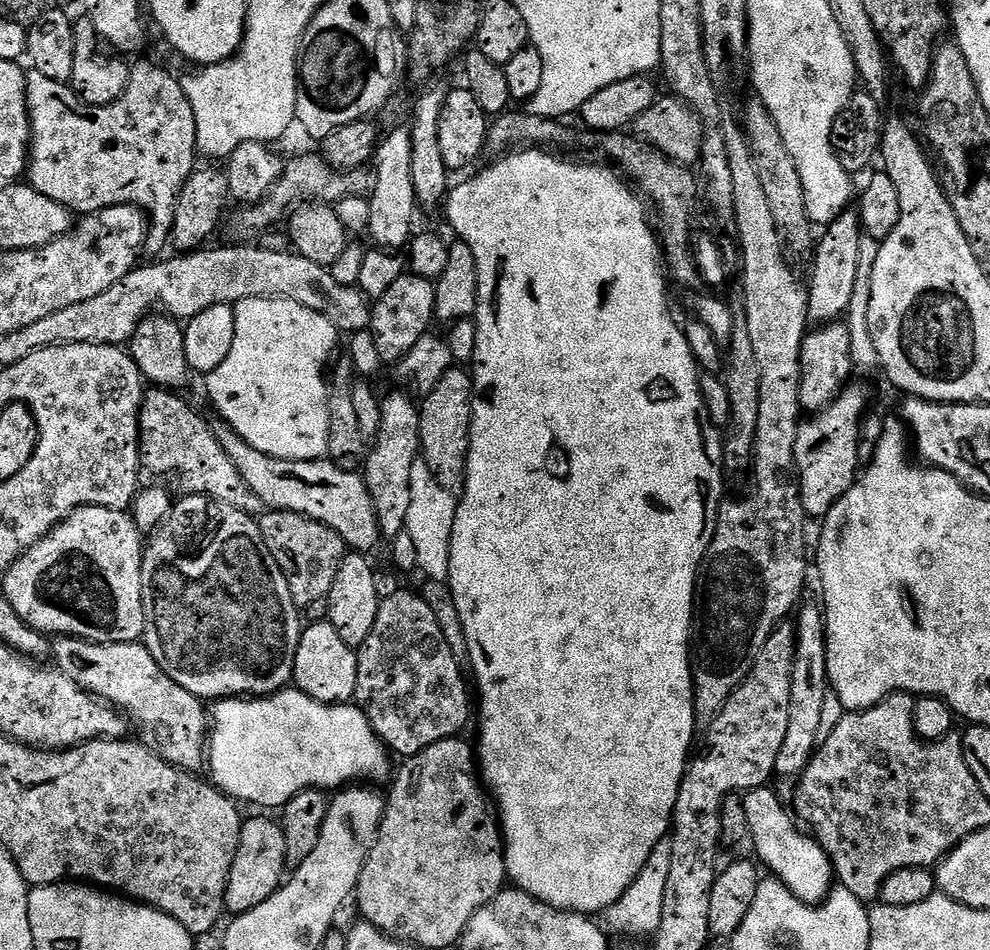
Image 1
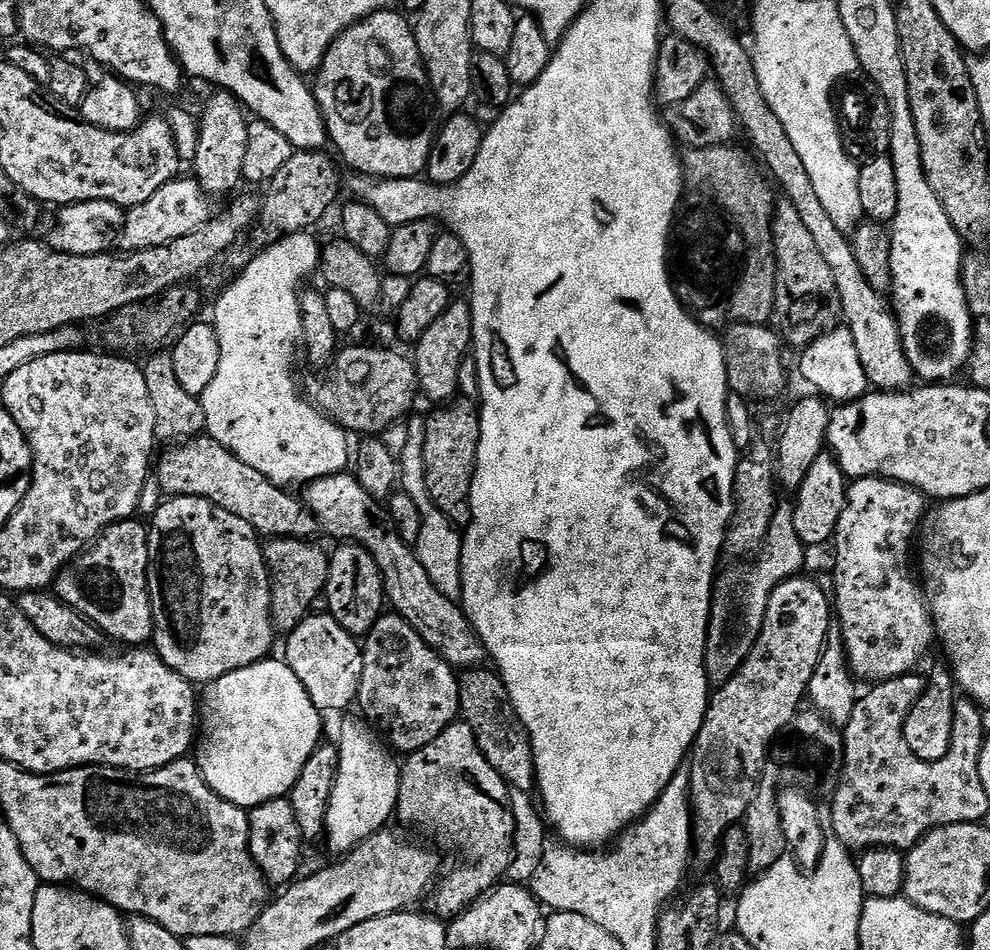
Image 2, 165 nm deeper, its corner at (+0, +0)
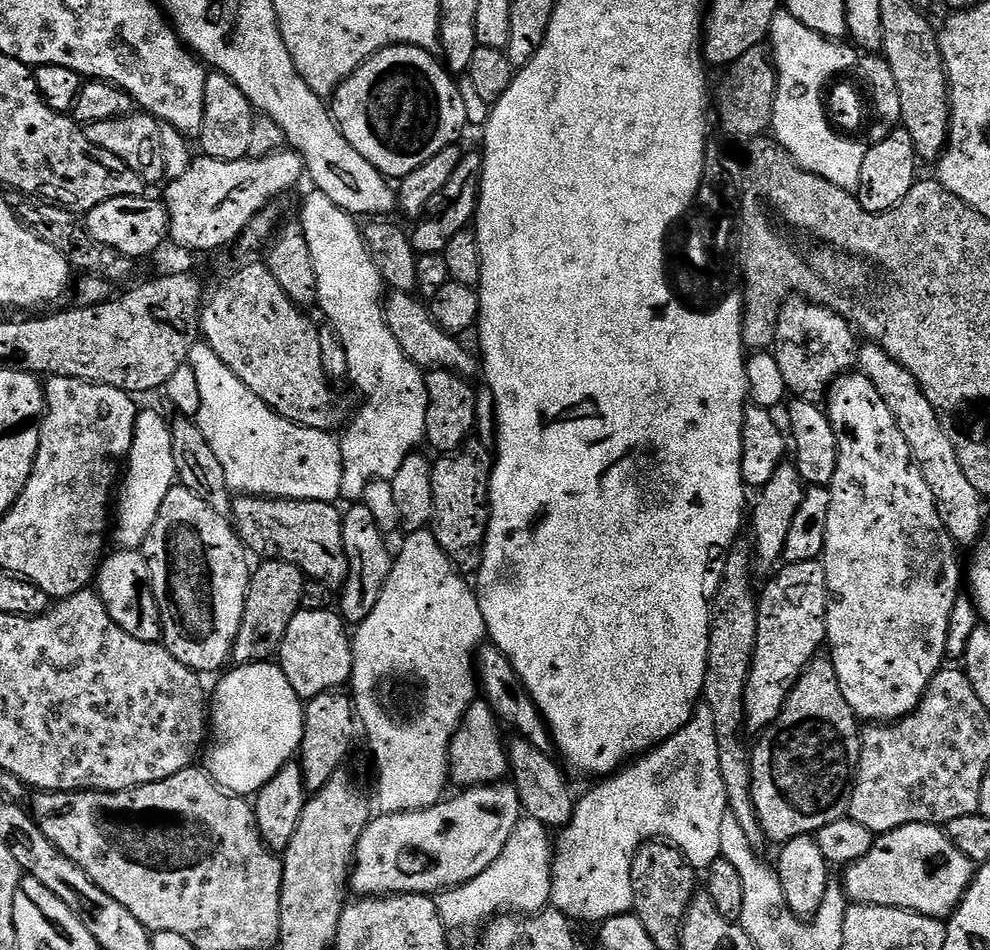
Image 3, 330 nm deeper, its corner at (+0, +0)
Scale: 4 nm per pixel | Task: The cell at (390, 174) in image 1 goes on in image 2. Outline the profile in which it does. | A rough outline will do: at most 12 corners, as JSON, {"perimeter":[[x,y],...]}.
{"perimeter":[[359,20],[314,73],[353,173],[428,167],[438,109],[413,25]]}

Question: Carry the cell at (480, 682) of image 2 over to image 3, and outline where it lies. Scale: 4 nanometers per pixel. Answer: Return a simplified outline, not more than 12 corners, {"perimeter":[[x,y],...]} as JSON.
{"perimeter":[[521,738],[507,745],[511,781],[527,819],[549,830],[577,803],[549,753]]}

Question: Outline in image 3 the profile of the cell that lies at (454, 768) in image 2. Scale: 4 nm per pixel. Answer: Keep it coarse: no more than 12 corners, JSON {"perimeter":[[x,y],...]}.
{"perimeter":[[473,700],[448,747],[453,785],[509,775],[488,701]]}

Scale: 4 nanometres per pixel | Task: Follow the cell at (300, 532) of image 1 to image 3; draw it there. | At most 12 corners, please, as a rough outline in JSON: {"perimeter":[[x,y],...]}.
{"perimeter":[[281,560],[248,583],[236,666],[271,661],[306,579]]}

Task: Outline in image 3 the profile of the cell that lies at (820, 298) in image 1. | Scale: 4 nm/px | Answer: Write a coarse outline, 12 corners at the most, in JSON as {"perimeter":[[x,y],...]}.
{"perimeter":[[882,394],[836,436],[826,648],[864,722],[946,657],[958,545]]}

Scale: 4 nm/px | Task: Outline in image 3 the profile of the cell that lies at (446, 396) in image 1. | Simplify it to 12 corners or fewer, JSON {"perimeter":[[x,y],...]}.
{"perimeter":[[469,438],[432,464],[430,531],[475,574],[494,456]]}

